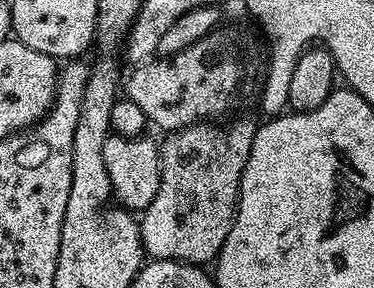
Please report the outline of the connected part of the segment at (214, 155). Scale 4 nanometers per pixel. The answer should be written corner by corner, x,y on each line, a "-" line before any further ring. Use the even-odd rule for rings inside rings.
234,119
230,120
231,127
219,127
223,125
215,121
194,123
170,132
164,138
167,140
162,140
159,149
161,185
139,219
139,236
144,252
151,259
176,259
182,263
207,265
219,258
221,245
225,245
225,237
229,237
229,229
235,220
241,173
245,169
245,161
249,161
249,149
253,149
257,126
256,120

